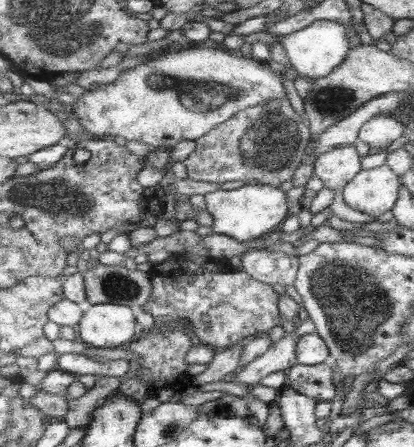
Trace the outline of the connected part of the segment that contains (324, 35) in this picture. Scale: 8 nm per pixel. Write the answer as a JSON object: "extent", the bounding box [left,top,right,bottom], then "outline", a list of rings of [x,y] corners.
{"extent":[281,20,351,80],"outline":[[[317,20],[304,30],[282,37],[281,43],[292,70],[298,75],[314,80],[327,77],[346,61],[351,50],[348,33],[349,28],[342,26],[338,21]]]}

